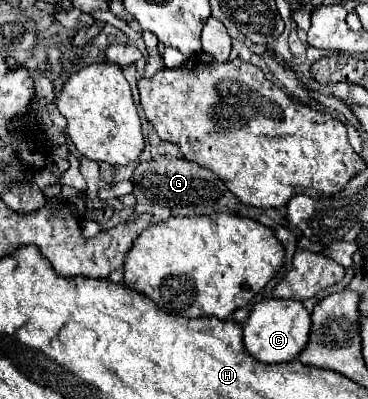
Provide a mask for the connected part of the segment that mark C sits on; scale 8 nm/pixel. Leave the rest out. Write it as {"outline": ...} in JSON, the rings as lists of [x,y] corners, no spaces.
{"outline":[[[265,298],[257,302],[243,324],[243,342],[249,354],[265,364],[283,364],[297,360],[301,350],[305,350],[311,330],[311,314],[299,300],[277,300]]]}

